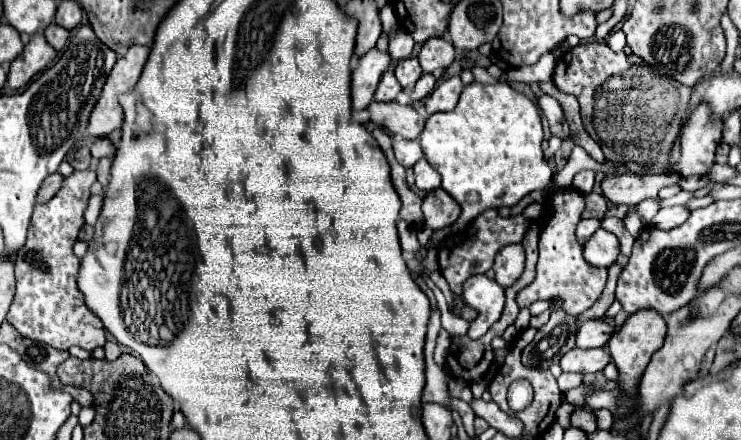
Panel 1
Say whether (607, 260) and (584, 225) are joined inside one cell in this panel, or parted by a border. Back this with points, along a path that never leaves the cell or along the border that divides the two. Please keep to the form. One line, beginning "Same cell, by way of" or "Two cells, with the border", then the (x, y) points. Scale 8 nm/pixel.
Two cells, with the border (583, 245), (585, 245), (587, 243), (587, 240), (589, 240), (589, 238), (591, 238), (591, 236), (593, 236), (593, 234), (601, 227)

